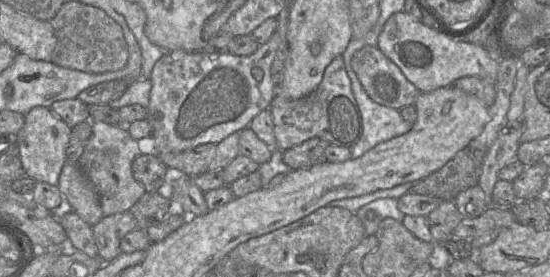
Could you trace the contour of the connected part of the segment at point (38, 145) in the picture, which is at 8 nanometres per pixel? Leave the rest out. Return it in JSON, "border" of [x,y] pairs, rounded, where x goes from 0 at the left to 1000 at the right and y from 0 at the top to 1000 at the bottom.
{"border":[[[64,383],[45,412],[45,440],[29,484],[36,578],[45,632],[65,653],[105,668],[107,635],[122,581],[120,538],[131,462],[87,386]]]}

